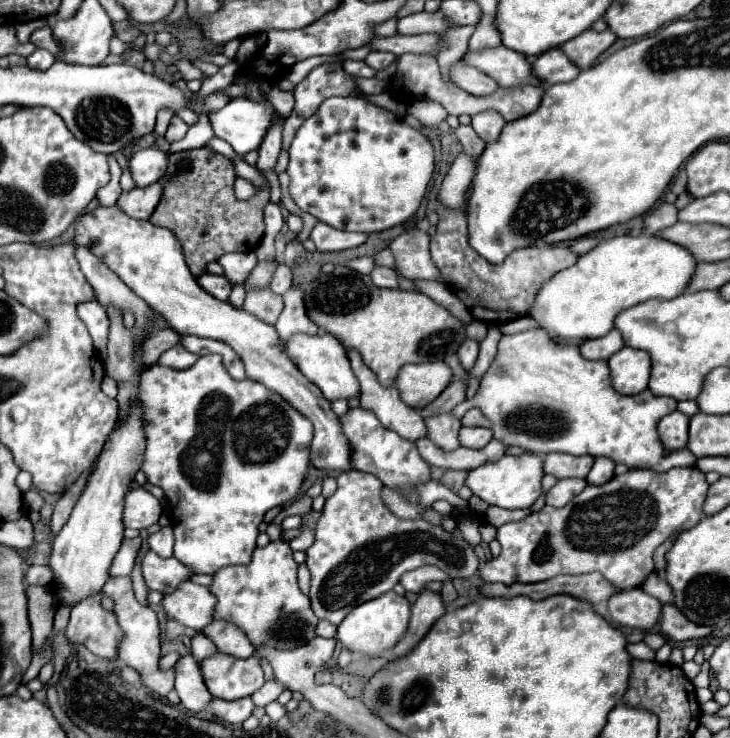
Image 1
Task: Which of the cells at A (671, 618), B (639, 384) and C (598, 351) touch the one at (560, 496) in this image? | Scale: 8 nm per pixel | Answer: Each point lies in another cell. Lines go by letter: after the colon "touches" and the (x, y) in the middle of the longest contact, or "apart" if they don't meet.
A: apart
B: apart
C: apart

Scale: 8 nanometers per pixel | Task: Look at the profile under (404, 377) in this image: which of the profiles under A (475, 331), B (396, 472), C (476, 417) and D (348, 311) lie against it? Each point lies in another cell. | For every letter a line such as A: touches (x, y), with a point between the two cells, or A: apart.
A: apart
B: apart
C: apart
D: touches (414, 362)

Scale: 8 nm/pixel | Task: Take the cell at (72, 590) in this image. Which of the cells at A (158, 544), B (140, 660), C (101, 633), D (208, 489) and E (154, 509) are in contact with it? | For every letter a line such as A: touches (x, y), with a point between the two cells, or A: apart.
A: apart
B: touches (104, 584)
C: touches (86, 599)
D: touches (143, 433)
E: touches (121, 509)

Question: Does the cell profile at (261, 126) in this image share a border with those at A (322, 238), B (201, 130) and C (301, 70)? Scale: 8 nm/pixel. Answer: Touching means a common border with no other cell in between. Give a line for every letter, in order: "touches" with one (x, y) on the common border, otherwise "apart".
A: apart
B: touches (211, 125)
C: apart

